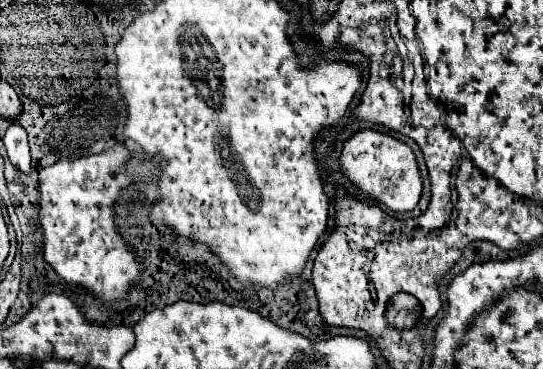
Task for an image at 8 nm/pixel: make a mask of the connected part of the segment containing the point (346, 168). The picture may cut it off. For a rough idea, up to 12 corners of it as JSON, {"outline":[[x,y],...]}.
{"outline":[[377,130],[343,142],[353,186],[393,212],[421,198],[413,150]]}

